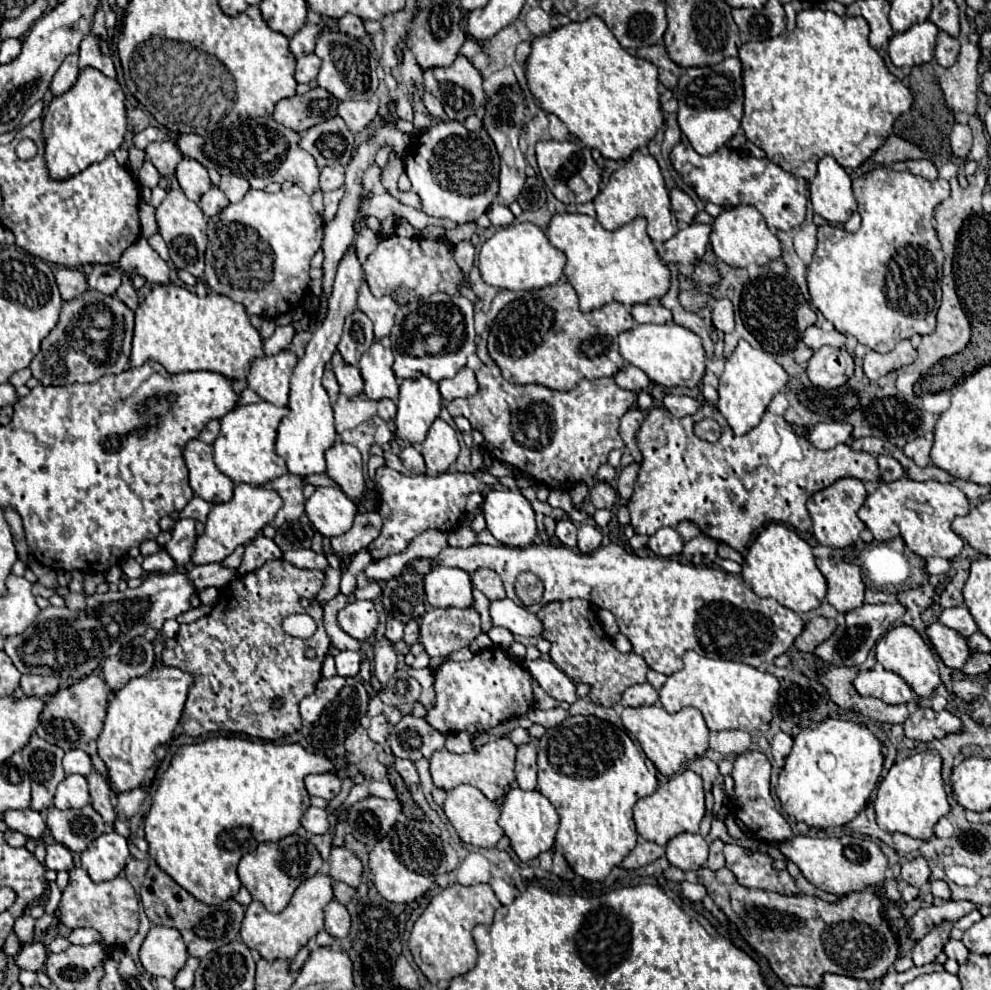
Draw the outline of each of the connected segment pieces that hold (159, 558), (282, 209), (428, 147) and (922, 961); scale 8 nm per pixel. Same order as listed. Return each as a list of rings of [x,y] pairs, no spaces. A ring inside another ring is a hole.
[[[161,548],[159,552],[147,556],[141,566],[143,566],[143,570],[145,570],[147,574],[155,574],[155,572],[173,572],[175,560]]]
[[[295,184],[287,186],[287,188],[281,188],[279,192],[275,194],[267,194],[263,190],[249,190],[245,194],[245,198],[237,204],[229,204],[227,208],[223,208],[217,216],[209,218],[209,230],[207,230],[207,238],[209,238],[209,244],[207,244],[207,254],[205,254],[205,282],[207,286],[213,290],[213,292],[219,292],[219,294],[225,294],[229,298],[233,298],[235,302],[241,302],[247,310],[247,314],[259,314],[263,318],[277,318],[281,314],[287,314],[291,312],[293,308],[297,308],[297,304],[303,300],[305,292],[307,292],[307,286],[311,282],[309,278],[309,270],[311,270],[311,258],[315,256],[315,252],[321,250],[321,244],[323,244],[323,218],[313,210],[311,206],[311,198]],[[251,262],[257,262],[259,268],[247,268]]]
[[[441,120],[431,130],[415,136],[413,142],[409,144],[403,162],[405,162],[405,172],[413,184],[413,190],[421,198],[423,212],[433,218],[449,218],[455,224],[475,222],[481,214],[485,214],[485,210],[499,192],[499,156],[493,140],[485,130],[471,132],[457,120]]]
[[[943,922],[941,926],[931,930],[923,940],[919,940],[915,944],[915,948],[913,948],[913,962],[915,962],[915,966],[925,966],[927,962],[933,962],[937,958],[937,954],[945,946],[945,940],[949,938],[951,928],[953,928],[951,922]]]

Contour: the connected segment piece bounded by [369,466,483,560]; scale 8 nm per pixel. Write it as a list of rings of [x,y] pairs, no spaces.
[[[381,466],[377,468],[375,480],[381,496],[379,514],[383,518],[383,530],[379,538],[375,538],[369,544],[371,556],[375,560],[403,552],[407,544],[427,528],[435,528],[441,532],[455,530],[465,512],[467,496],[471,492],[483,490],[483,482],[473,474],[465,474],[465,472],[445,472],[437,476],[427,476],[427,474],[405,476],[389,466]]]

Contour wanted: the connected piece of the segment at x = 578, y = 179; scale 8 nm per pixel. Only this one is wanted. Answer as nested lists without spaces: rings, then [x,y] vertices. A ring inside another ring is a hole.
[[[547,140],[547,142],[537,142],[535,152],[537,152],[539,172],[545,180],[545,184],[549,186],[553,196],[557,200],[561,200],[563,204],[585,204],[585,202],[591,202],[599,194],[601,170],[597,168],[595,160],[591,158],[589,148],[581,148],[575,142]]]

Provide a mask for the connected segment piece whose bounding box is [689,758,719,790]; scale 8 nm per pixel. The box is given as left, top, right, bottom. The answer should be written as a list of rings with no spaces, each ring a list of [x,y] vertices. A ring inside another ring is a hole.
[[[697,758],[697,760],[693,760],[693,762],[689,764],[689,768],[703,778],[705,790],[711,790],[713,782],[715,782],[715,778],[717,778],[717,772],[719,772],[719,770],[717,770],[717,764],[715,764],[713,760],[709,760],[709,758]]]

